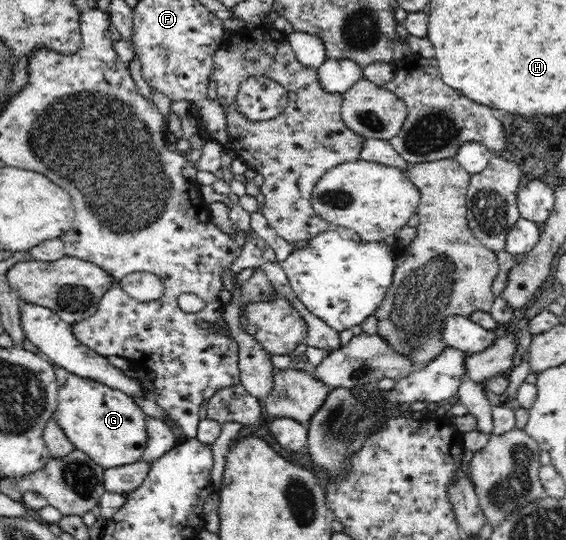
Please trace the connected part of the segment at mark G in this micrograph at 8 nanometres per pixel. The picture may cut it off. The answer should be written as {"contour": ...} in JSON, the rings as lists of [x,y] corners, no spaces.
{"contour":[[[54,365],[54,372],[59,388],[58,403],[53,417],[64,431],[67,439],[73,443],[74,448],[83,451],[104,469],[141,461],[145,443],[148,439],[145,425],[145,417],[147,415],[133,401],[133,397],[123,391],[117,391],[102,382],[95,382],[90,378],[81,378],[58,365]]]}

